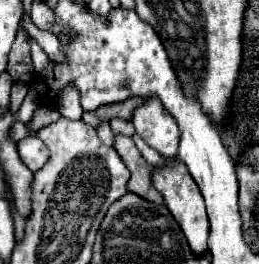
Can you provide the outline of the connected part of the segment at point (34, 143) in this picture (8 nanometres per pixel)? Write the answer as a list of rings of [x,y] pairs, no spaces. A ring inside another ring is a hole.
[[[32,135],[18,141],[18,153],[22,163],[30,171],[38,171],[48,161],[48,147],[38,137],[32,137]]]

